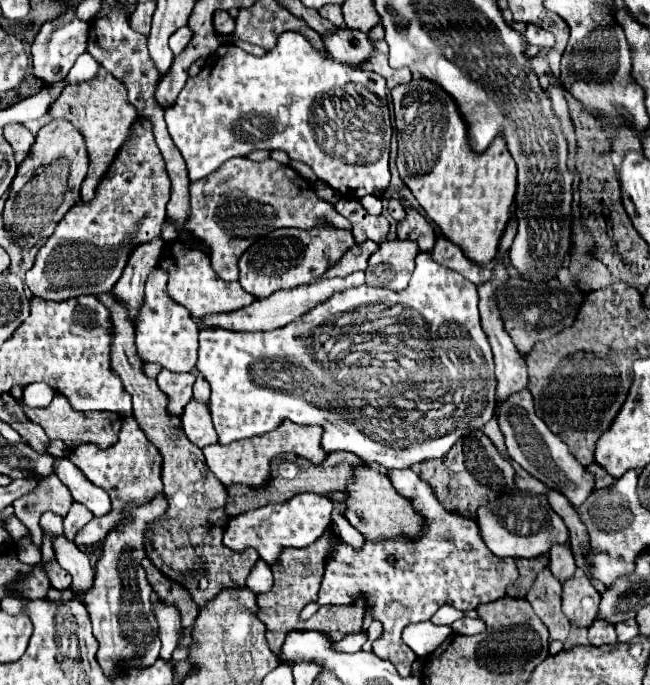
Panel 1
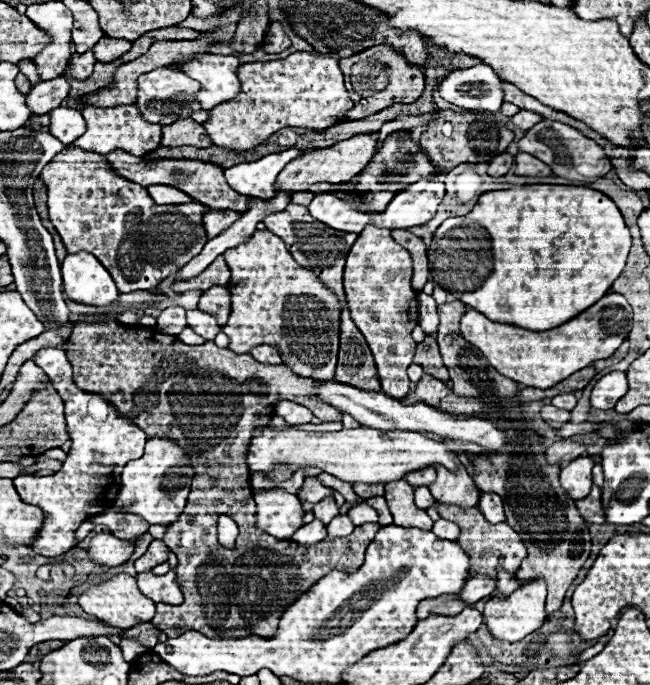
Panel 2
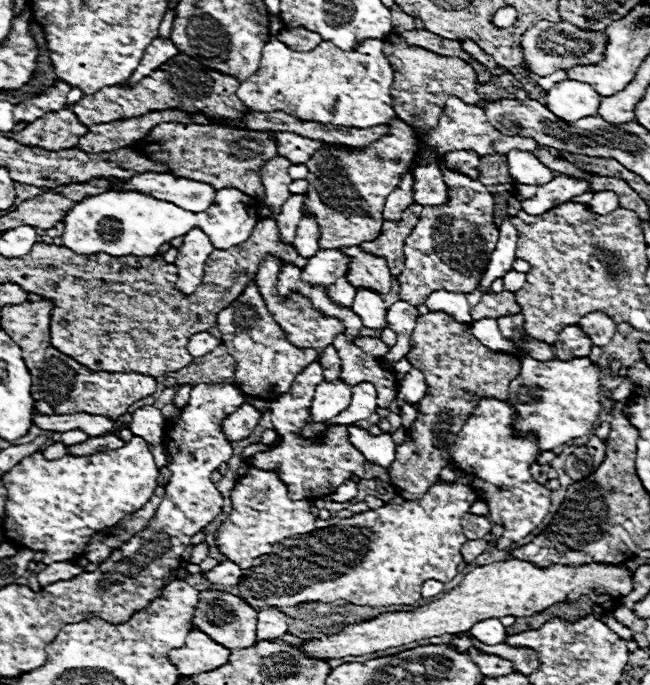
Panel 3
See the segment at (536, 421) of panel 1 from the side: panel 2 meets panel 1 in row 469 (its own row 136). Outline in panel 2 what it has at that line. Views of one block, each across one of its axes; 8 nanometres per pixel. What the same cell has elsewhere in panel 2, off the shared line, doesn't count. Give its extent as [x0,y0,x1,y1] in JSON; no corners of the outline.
[518,118,612,182]

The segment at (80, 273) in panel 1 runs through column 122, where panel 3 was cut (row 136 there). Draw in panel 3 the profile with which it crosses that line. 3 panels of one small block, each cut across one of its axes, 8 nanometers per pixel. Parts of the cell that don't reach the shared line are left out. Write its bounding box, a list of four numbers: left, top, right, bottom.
[136,122,278,200]

